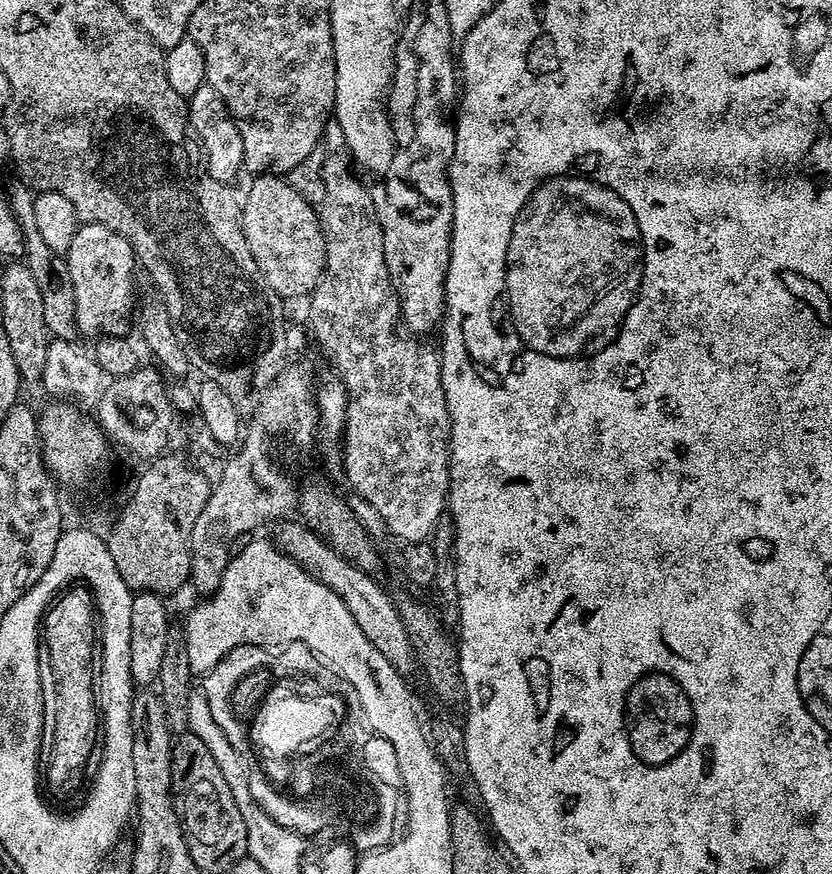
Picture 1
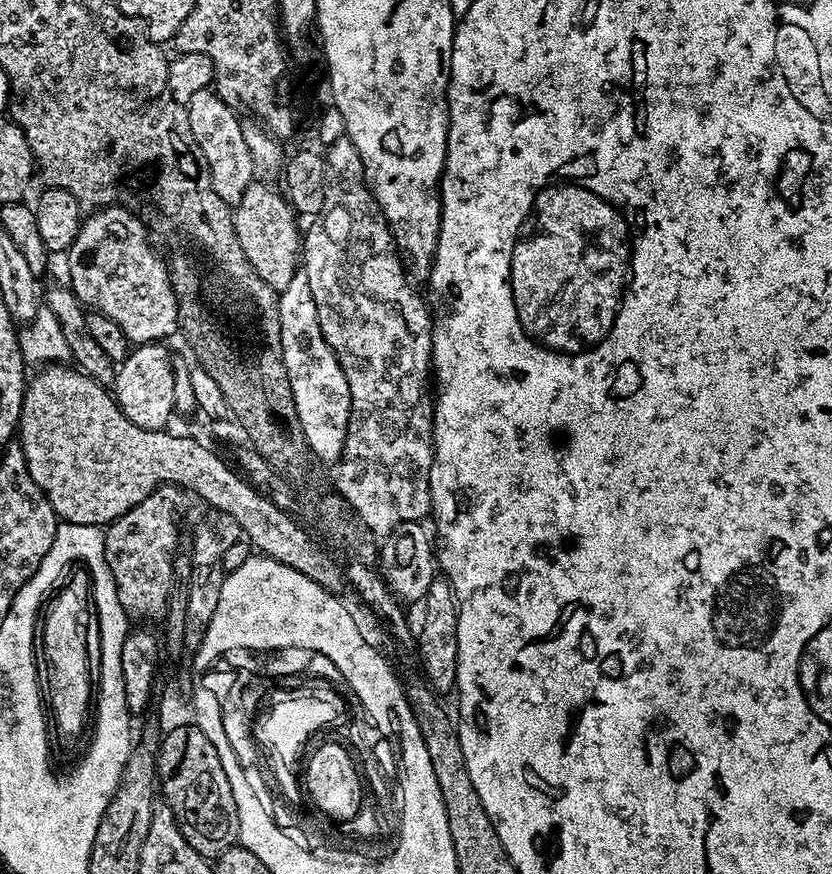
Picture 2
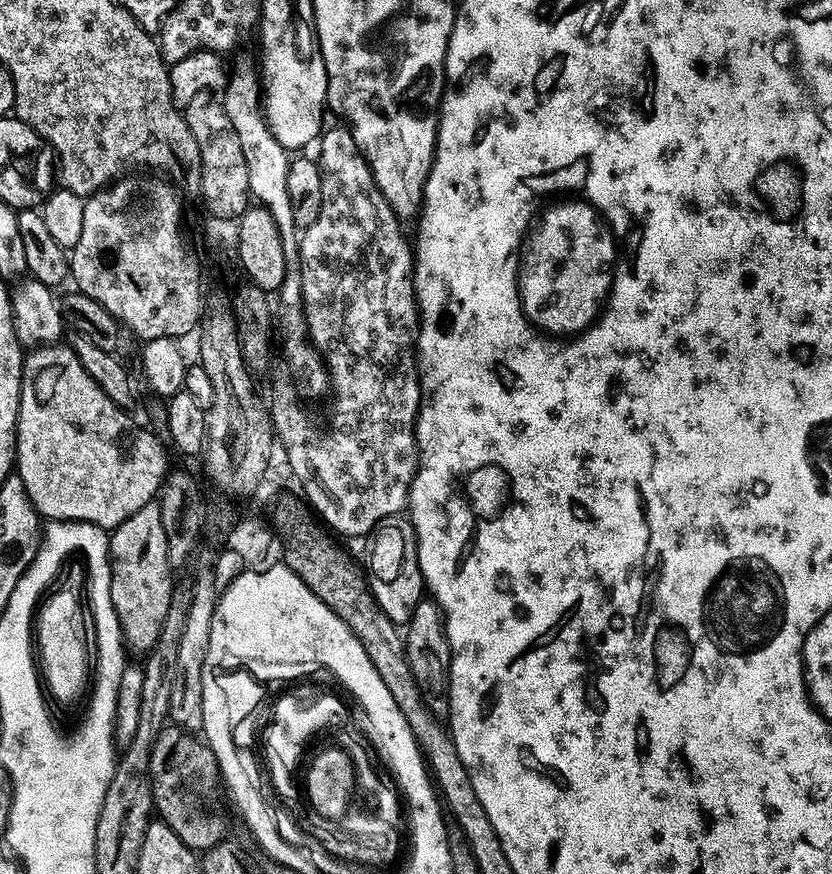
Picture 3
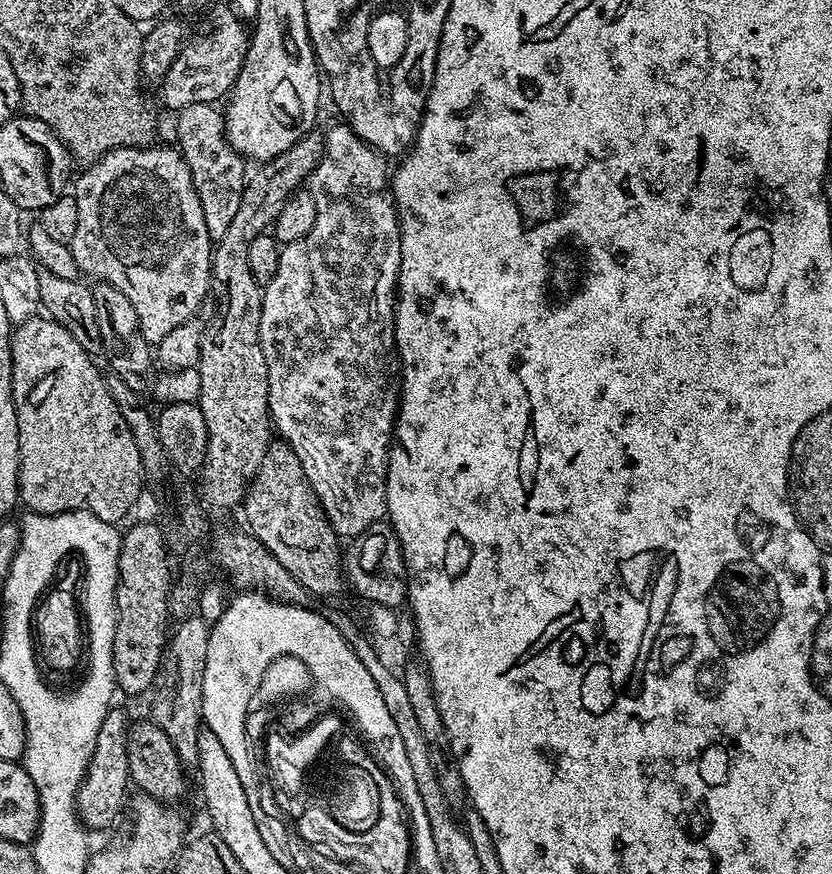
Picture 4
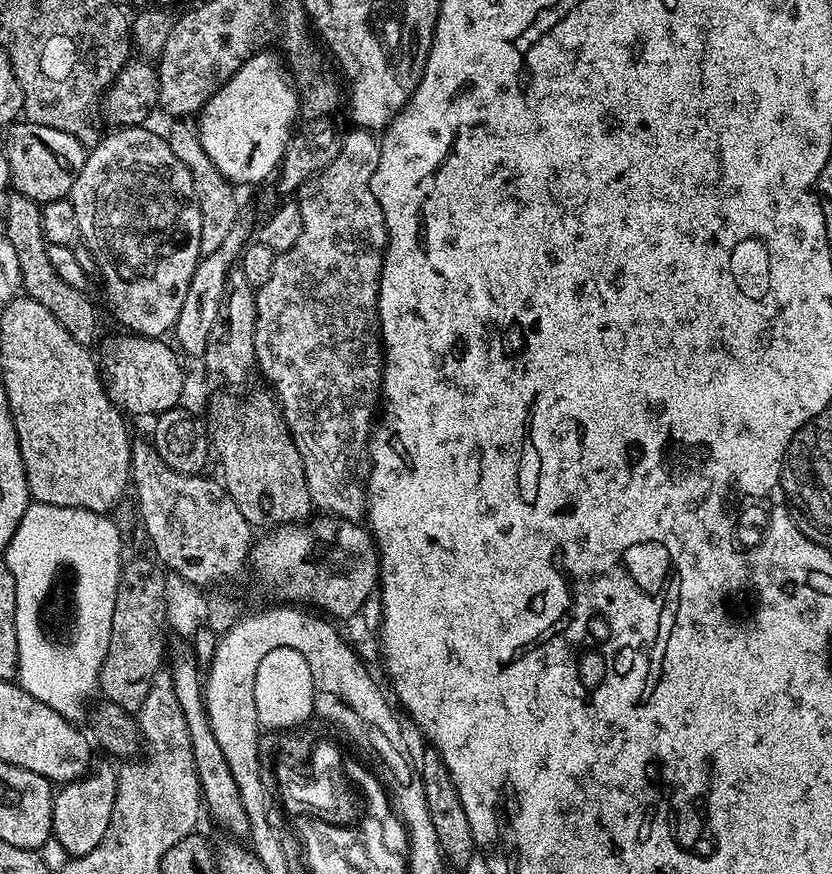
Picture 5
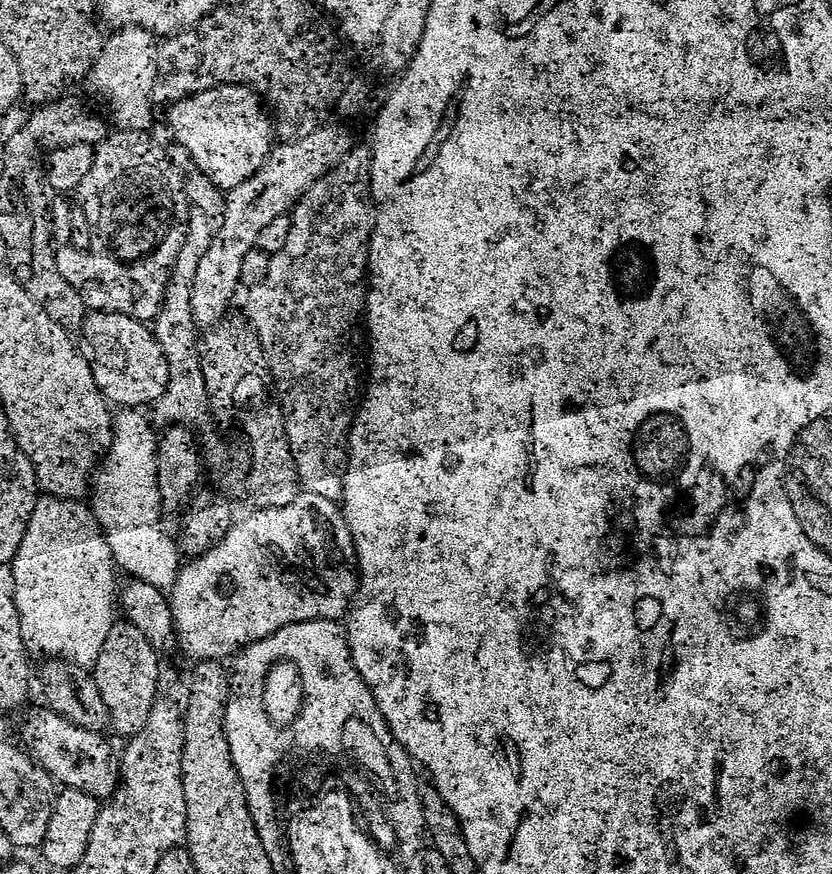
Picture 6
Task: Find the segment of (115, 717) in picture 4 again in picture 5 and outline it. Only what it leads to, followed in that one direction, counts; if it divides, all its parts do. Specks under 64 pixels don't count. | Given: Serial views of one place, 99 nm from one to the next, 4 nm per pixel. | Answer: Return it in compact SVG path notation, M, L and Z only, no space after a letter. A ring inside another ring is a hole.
M96 768L63 785L55 793L52 801L52 834L57 842L68 851L69 857L90 854L102 842L106 830L110 826L110 814L114 814L114 798L116 797L117 769Z

